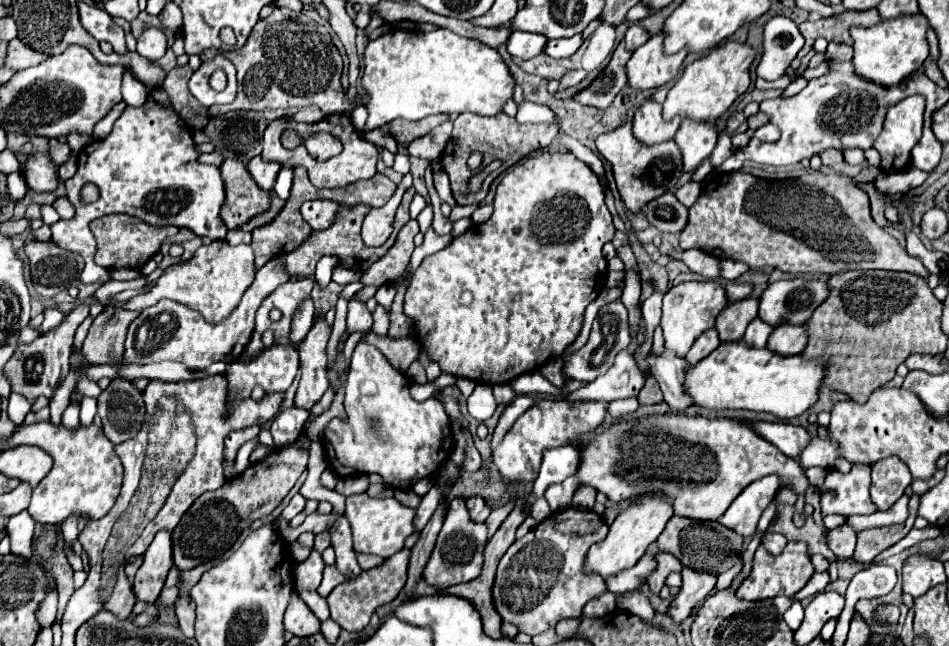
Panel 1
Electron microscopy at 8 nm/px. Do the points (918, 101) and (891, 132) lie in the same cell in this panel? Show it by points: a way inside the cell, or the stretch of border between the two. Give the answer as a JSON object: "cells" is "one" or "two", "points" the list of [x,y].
{"cells":"one","points":[[907,121]]}

